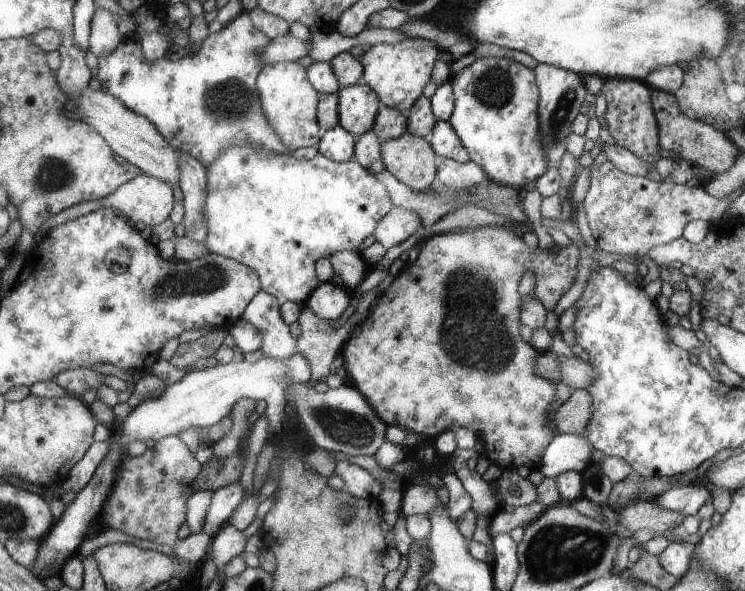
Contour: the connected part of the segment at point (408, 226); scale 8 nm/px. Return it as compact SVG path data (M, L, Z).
M393 206L393 210L381 220L373 235L388 249L402 244L412 234L416 234L423 223L417 212Z

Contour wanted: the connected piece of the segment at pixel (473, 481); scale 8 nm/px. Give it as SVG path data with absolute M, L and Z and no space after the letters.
M467 467L460 468L455 472L464 486L464 490L470 494L472 498L471 509L475 514L495 514L502 504L494 498L494 492L490 490L490 482L483 480L481 475L475 470Z

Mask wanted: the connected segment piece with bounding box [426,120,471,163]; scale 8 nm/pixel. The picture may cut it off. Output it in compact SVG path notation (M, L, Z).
M436 121L434 128L426 135L426 140L442 158L454 159L461 163L471 160L470 152L462 144L461 138L449 121Z

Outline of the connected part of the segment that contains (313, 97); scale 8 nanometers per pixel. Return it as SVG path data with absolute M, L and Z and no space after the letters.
M298 60L292 62L276 62L266 65L258 75L257 88L261 94L262 108L273 124L273 128L281 134L282 141L290 153L307 146L317 147L324 134L317 120L317 104L320 93L312 85L306 70Z

